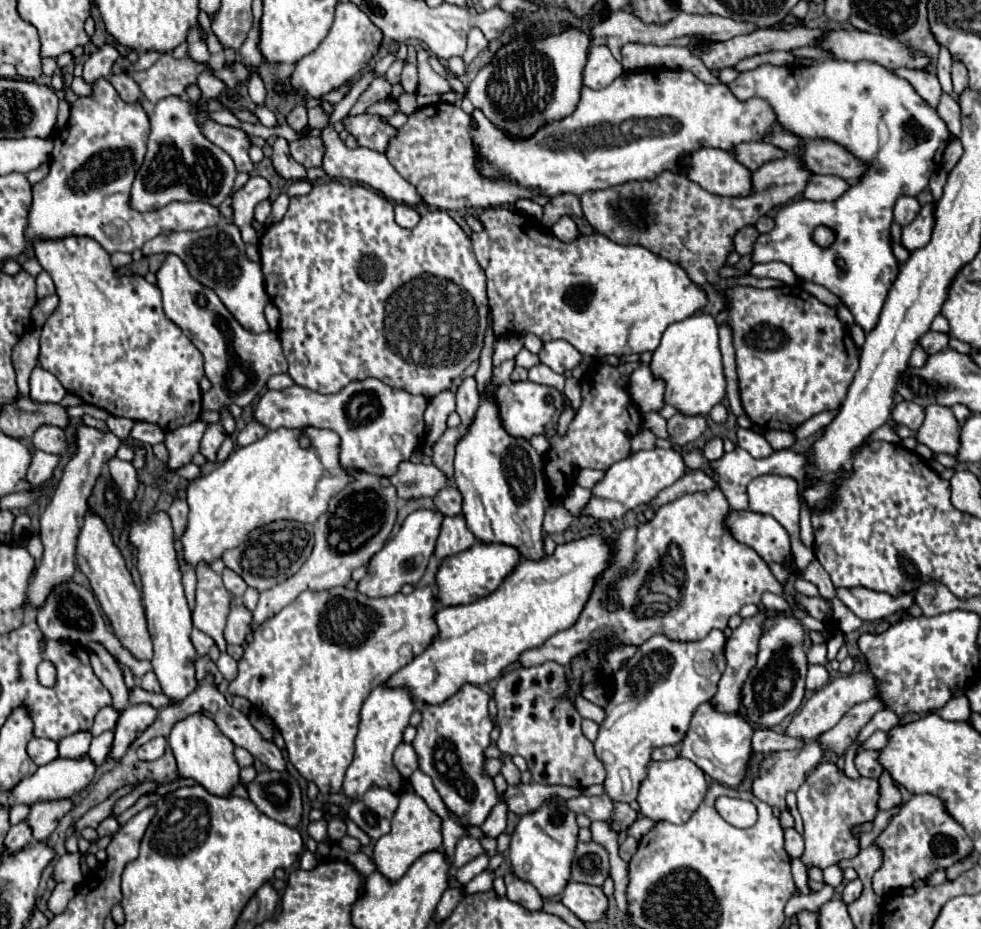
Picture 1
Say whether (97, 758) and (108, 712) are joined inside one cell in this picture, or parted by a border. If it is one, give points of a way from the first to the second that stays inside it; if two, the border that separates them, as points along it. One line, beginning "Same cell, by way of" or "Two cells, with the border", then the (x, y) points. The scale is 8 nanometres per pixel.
Two cells, with the border (93, 737), (101, 736), (104, 732), (115, 729)

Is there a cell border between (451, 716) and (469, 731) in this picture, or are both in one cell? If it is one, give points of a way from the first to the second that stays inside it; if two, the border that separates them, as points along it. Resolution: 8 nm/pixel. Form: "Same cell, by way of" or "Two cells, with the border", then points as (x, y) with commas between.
Same cell, by way of (454, 726)

